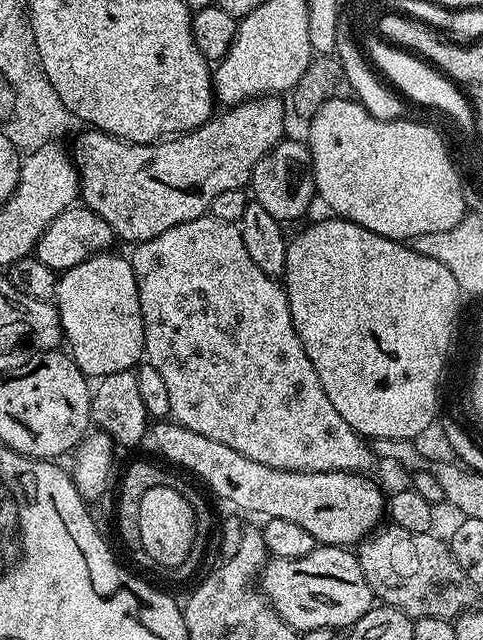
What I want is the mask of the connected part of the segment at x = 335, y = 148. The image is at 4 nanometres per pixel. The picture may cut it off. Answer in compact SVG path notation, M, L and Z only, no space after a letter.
M347 97L322 103L307 125L306 144L312 152L316 197L324 200L335 216L358 223L358 227L366 227L366 231L374 231L391 241L405 243L418 235L430 235L430 231L445 231L455 216L459 216L452 166L446 163L444 149L436 142L432 131L419 129L408 119L376 119L364 110L360 102Z

